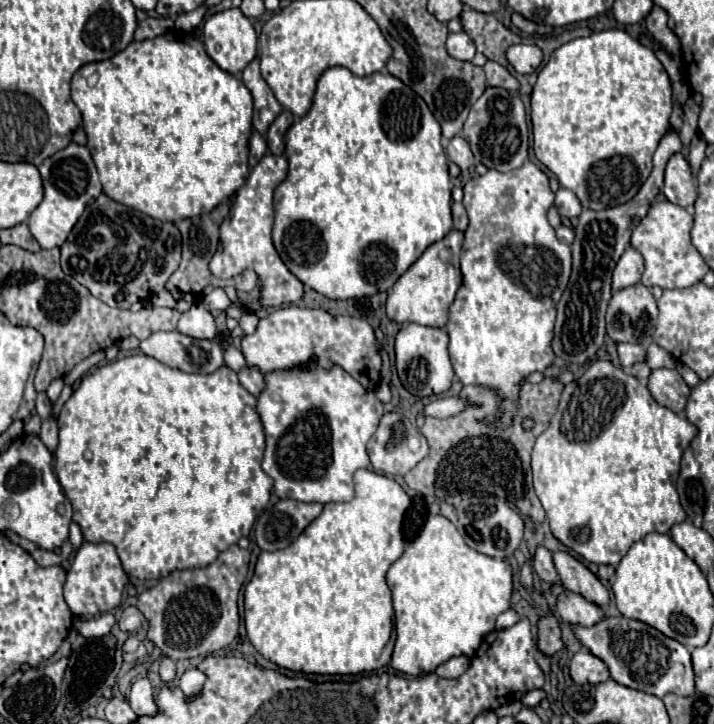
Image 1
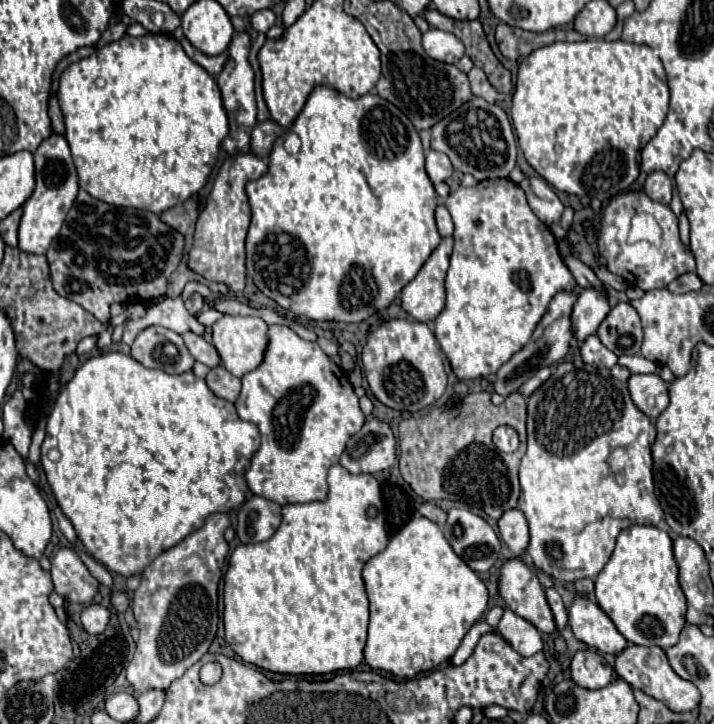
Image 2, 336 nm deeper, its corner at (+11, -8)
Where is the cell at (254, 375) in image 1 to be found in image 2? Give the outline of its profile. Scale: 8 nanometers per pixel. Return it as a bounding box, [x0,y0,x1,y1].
[207,366,241,402]

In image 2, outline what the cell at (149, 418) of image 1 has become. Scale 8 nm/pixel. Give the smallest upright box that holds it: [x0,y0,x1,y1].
[41,352,259,576]

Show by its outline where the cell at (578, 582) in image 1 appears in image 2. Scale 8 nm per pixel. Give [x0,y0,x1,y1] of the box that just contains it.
[569,596,629,656]

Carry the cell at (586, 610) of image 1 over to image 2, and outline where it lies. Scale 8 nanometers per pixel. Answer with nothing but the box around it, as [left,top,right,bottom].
[499,558,555,632]

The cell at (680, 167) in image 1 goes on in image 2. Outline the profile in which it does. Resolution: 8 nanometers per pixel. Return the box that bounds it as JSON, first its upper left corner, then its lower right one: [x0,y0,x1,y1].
[643,172,673,204]

